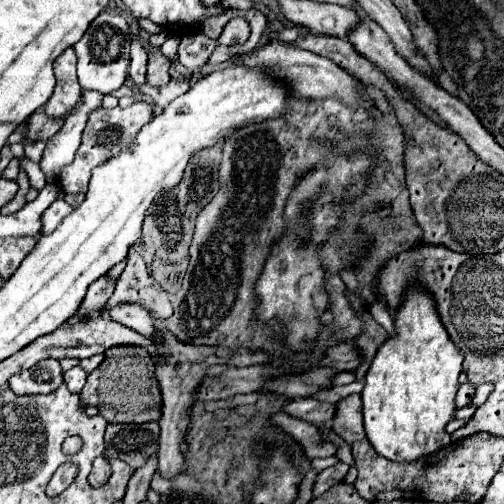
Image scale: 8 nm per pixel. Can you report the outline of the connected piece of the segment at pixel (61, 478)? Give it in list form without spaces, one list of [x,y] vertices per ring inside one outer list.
[[[62,464],[56,470],[54,478],[50,480],[50,484],[48,484],[48,488],[46,488],[46,494],[48,494],[48,496],[58,496],[62,490],[66,490],[66,488],[72,484],[76,472],[78,472],[76,468],[77,466],[75,464]]]

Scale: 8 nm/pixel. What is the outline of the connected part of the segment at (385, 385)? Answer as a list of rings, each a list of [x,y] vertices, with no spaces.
[[[410,284],[402,302],[394,314],[394,334],[386,338],[386,342],[378,348],[372,366],[366,374],[366,384],[362,390],[362,408],[364,408],[364,428],[370,444],[376,452],[388,460],[410,462],[420,456],[434,454],[436,450],[450,444],[450,436],[444,434],[444,426],[452,418],[454,412],[454,396],[458,392],[458,376],[462,372],[464,356],[450,340],[446,328],[440,322],[436,312],[436,300],[428,294],[428,290],[420,284]]]

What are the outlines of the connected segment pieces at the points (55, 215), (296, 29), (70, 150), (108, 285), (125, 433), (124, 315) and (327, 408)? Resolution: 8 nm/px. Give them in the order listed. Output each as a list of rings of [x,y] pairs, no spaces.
[[[64,200],[52,202],[52,204],[44,210],[44,214],[42,214],[42,234],[52,234],[52,232],[58,228],[58,224],[60,224],[72,210],[74,210],[74,208],[72,208],[68,202],[64,202]]]
[[[292,26],[292,28],[284,28],[282,32],[278,32],[278,40],[282,42],[294,42],[300,34],[304,32],[310,32],[310,28],[304,28],[304,26]]]
[[[84,92],[84,104],[78,112],[70,114],[64,122],[64,126],[52,136],[52,140],[46,142],[46,150],[40,160],[40,168],[46,174],[48,184],[58,184],[60,172],[64,166],[68,166],[74,160],[74,154],[80,146],[80,136],[86,126],[88,114],[98,108],[102,102],[100,92]]]
[[[106,276],[92,282],[86,292],[86,298],[82,300],[82,304],[76,312],[78,318],[90,318],[90,316],[98,314],[104,308],[104,304],[108,302],[108,298],[112,296],[112,290],[114,290],[114,280],[108,280]]]
[[[108,424],[106,428],[106,456],[118,458],[132,468],[142,468],[148,456],[158,452],[160,426],[148,424]]]
[[[120,304],[110,310],[110,318],[148,338],[156,336],[156,330],[158,330],[158,322],[154,320],[154,316],[148,314],[138,304]]]
[[[296,398],[288,404],[282,406],[282,412],[288,416],[294,416],[298,420],[310,422],[310,424],[320,424],[320,422],[330,422],[334,416],[334,404],[328,402],[318,402],[314,398]]]

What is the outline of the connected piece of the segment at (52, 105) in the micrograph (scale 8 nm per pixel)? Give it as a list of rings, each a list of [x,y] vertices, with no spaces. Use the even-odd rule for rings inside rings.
[[[66,48],[56,58],[54,74],[56,74],[56,88],[54,88],[54,94],[50,96],[50,100],[44,104],[44,110],[50,116],[62,116],[82,96],[82,88],[80,88],[78,78],[76,78],[76,54],[74,54],[74,48]]]

